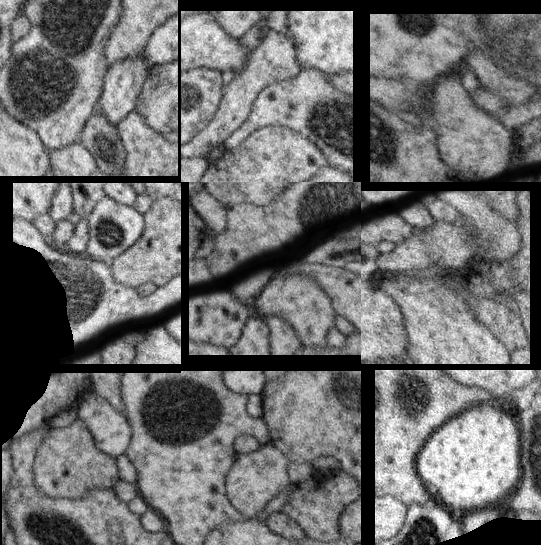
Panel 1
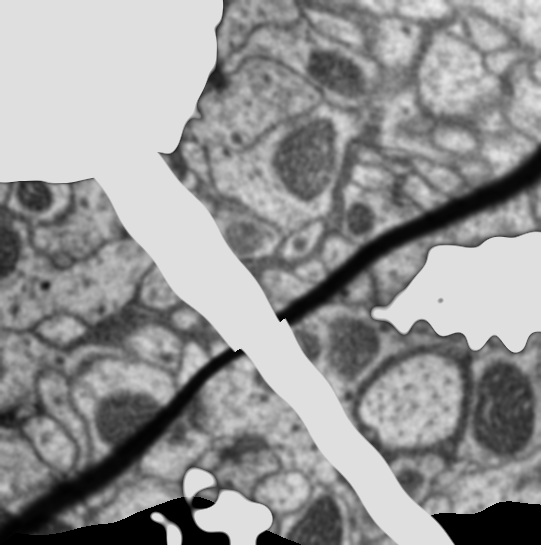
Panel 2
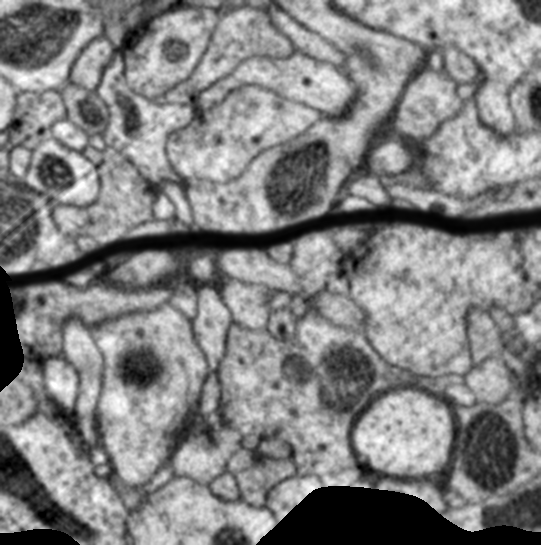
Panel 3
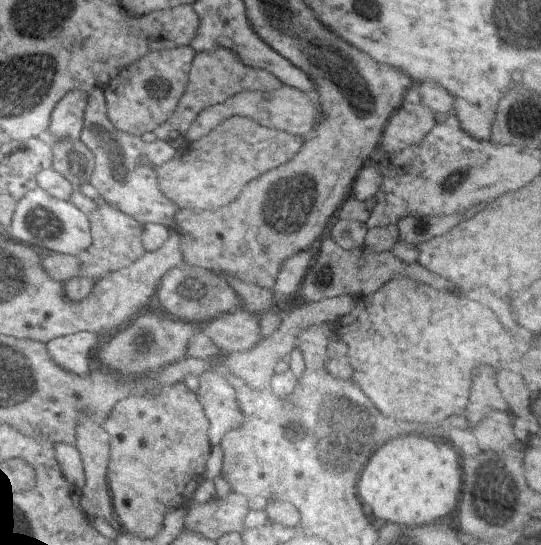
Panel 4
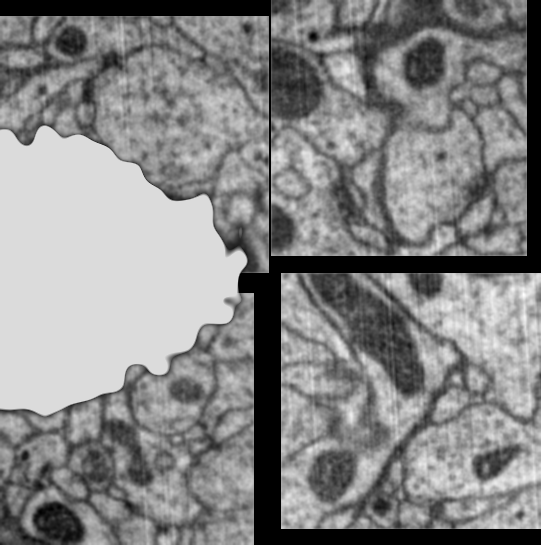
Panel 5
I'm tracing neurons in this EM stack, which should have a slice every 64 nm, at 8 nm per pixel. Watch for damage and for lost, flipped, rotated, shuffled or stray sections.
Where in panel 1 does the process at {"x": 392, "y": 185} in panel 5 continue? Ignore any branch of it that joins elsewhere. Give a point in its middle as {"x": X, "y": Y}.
{"x": 183, "y": 420}

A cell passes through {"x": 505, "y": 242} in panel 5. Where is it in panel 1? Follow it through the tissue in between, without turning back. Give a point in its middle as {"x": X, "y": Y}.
{"x": 255, "y": 478}

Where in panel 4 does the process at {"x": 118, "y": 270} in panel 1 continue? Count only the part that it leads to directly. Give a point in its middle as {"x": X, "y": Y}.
{"x": 116, "y": 239}

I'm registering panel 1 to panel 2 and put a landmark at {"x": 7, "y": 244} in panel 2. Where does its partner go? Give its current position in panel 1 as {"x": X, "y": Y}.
{"x": 89, "y": 287}

